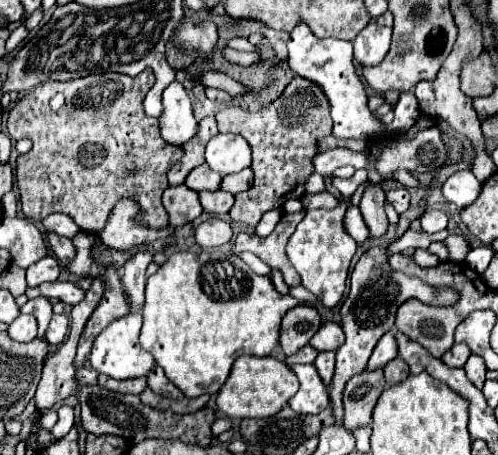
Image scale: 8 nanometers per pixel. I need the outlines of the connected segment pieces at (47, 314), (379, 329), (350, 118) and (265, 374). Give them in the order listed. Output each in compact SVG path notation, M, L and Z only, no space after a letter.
M38 297L38 299L30 299L26 305L22 305L20 311L36 317L38 327L42 329L42 331L38 331L38 339L46 339L46 331L44 329L48 329L48 323L52 319L52 303L48 299Z
M378 243L372 245L356 263L352 275L350 275L350 295L346 297L346 301L340 307L340 315L342 315L342 329L346 333L346 341L344 345L336 351L336 373L332 379L332 389L330 389L330 399L332 399L332 409L334 409L334 417L336 423L342 423L342 391L344 391L344 383L364 371L376 343L380 341L380 337L384 333L388 333L394 327L394 317L396 311L400 307L400 303L408 301L408 299L420 299L426 305L434 305L434 307L448 307L452 303L456 303L456 299L460 297L456 289L452 287L432 287L428 283L424 283L422 279L416 277L408 277L400 271L392 271L392 267L388 267L388 247L390 243Z
M300 23L290 33L288 51L290 51L288 65L294 71L294 75L314 81L316 85L320 85L320 89L328 97L328 103L332 107L332 119L334 119L334 135L340 139L370 139L376 135L398 134L400 131L406 133L414 125L414 119L420 115L418 99L412 91L400 94L398 105L394 109L392 123L385 125L372 115L372 111L368 109L368 97L364 93L364 85L362 85L362 81L356 73L356 67L354 67L350 41L318 39L312 35L312 31L306 27L306 23Z
M240 355L230 371L230 377L222 385L216 397L218 411L230 419L244 419L244 417L272 417L276 415L298 391L298 379L288 369L286 363L278 361L274 355L268 357L254 357L254 355Z

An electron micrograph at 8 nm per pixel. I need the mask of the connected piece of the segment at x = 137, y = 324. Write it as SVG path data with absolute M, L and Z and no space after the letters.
M128 313L116 321L112 321L104 331L98 333L92 345L90 353L90 367L98 373L104 373L114 379L132 379L132 377L142 377L154 367L154 357L144 351L138 343L138 333L142 327L142 315L140 313Z

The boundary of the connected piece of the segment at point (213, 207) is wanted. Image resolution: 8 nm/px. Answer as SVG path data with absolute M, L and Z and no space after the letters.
M202 191L200 193L200 203L204 207L204 211L212 213L212 215L224 215L232 209L234 205L234 195L226 193L226 191Z

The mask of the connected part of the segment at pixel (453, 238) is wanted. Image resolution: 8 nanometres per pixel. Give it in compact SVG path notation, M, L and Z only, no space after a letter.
M448 235L448 251L450 251L450 261L456 261L456 263L462 263L468 255L468 251L472 249L472 245L462 237L462 235Z

